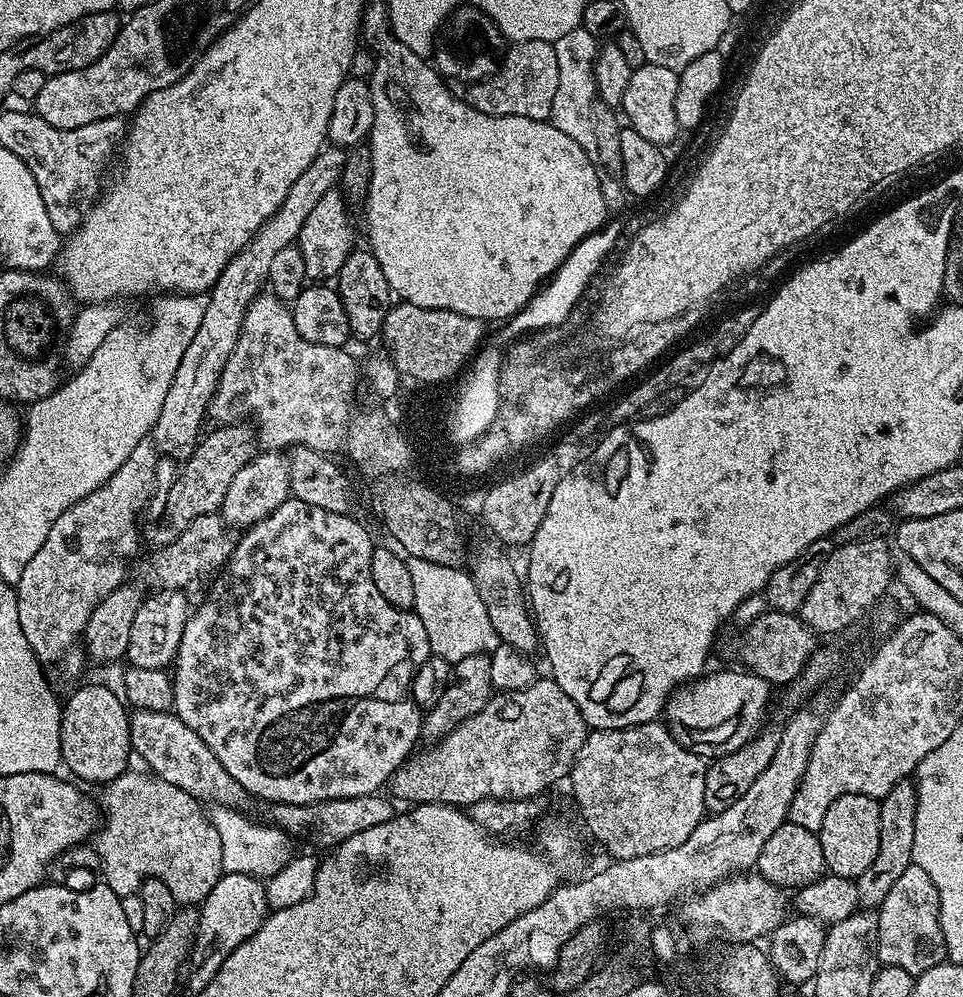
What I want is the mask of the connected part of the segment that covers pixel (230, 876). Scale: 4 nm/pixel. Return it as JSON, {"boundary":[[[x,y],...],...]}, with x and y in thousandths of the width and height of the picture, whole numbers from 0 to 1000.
{"boundary":[[[234,874],[222,893],[207,908],[208,933],[206,936],[206,955],[212,960],[208,963],[208,975],[213,984],[224,980],[231,965],[235,965],[237,958],[255,941],[260,941],[274,927],[274,922],[280,918],[280,900],[275,895],[275,884],[265,879]]]}

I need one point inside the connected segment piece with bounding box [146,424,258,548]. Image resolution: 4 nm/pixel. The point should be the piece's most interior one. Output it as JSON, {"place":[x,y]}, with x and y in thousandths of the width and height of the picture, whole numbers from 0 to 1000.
{"place":[208,489]}

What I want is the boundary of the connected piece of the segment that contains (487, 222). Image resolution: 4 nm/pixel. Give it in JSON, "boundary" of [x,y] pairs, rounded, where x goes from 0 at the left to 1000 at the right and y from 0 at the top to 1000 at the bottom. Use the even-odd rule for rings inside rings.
{"boundary":[[[409,38],[402,39],[395,44],[395,53],[390,56],[390,65],[387,66],[386,78],[384,77],[388,122],[384,135],[386,178],[380,202],[381,248],[388,255],[388,259],[393,259],[393,267],[397,267],[401,283],[405,283],[408,294],[416,302],[428,304],[430,307],[471,312],[476,316],[484,316],[502,323],[509,321],[526,323],[546,308],[552,297],[602,243],[629,225],[633,215],[631,205],[627,202],[627,189],[623,186],[624,174],[616,157],[611,156],[609,150],[604,150],[604,146],[596,142],[596,138],[584,134],[584,130],[579,130],[569,120],[501,114],[501,110],[491,108],[485,99],[478,97],[477,100],[441,57],[430,54],[430,50],[426,50]]]}

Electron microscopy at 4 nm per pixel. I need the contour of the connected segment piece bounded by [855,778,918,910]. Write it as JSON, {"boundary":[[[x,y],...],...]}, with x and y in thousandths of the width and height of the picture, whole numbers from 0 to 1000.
{"boundary":[[[946,781],[935,782],[918,798],[913,799],[914,815],[912,816],[912,861],[903,865],[902,871],[888,884],[893,906],[898,912],[913,912],[915,905],[924,897],[928,885],[947,866],[949,853],[949,816],[953,812],[951,788]]]}

